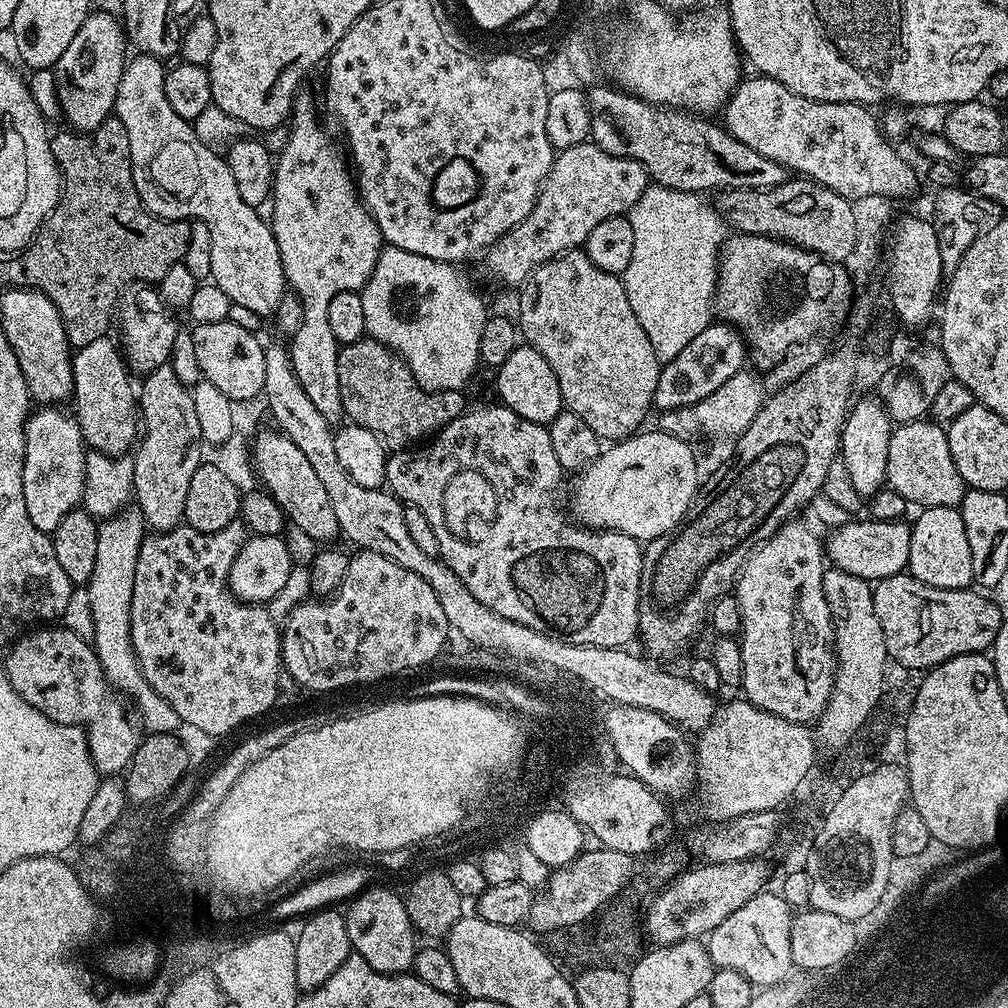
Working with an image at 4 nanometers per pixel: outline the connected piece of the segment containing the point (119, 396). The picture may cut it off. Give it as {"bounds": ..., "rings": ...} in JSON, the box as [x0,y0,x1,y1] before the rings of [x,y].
{"bounds":[72,335,138,455],"rings":[[[107,335],[96,338],[86,346],[77,349],[72,357],[72,386],[74,415],[79,423],[79,430],[85,445],[89,449],[98,450],[108,455],[125,455],[135,443],[138,436],[138,398],[135,387],[131,386],[131,378],[126,362],[119,347]]]}

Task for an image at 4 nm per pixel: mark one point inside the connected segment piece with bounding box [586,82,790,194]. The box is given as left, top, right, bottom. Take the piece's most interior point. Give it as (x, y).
(680, 151)

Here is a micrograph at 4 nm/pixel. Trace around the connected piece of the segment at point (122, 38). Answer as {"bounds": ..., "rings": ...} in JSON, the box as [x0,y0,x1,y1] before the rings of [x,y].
{"bounds":[54,11,130,133],"rings":[[[89,11],[82,26],[78,26],[78,34],[74,34],[70,46],[66,46],[62,58],[58,58],[54,66],[60,111],[77,133],[92,132],[113,115],[127,52],[130,52],[130,45],[121,21],[105,12]]]}

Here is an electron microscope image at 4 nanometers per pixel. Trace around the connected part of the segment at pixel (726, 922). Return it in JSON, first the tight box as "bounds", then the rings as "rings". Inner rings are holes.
{"bounds":[706,890,794,989],"rings":[[[765,890],[750,898],[750,902],[734,910],[730,918],[722,918],[722,923],[708,933],[706,947],[713,969],[738,970],[757,989],[784,982],[787,972],[794,968],[790,954],[793,915],[793,908],[780,897],[779,891]]]}

